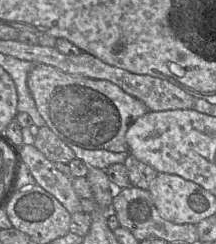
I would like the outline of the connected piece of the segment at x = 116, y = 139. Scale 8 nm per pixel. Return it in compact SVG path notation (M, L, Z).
M47 64L34 66L27 86L46 126L68 146L86 150L128 153L125 134L129 126L150 111L143 102L108 80L72 75Z

